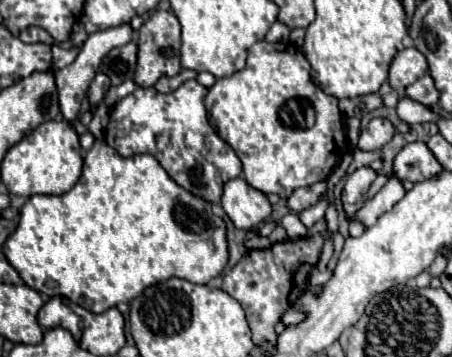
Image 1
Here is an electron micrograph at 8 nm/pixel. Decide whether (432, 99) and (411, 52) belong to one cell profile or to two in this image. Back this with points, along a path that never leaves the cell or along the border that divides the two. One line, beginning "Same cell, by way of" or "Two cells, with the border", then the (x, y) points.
Two cells, with the border (405, 94), (405, 88), (408, 87), (408, 85), (415, 83), (418, 79), (420, 79), (420, 77), (423, 77), (427, 72), (429, 72)

